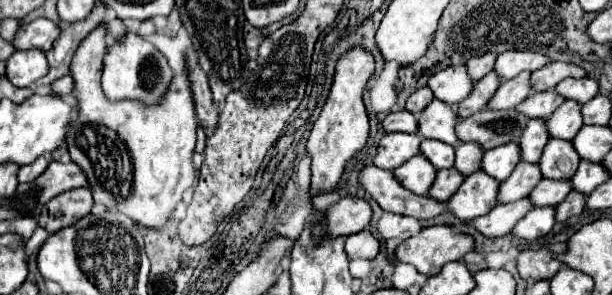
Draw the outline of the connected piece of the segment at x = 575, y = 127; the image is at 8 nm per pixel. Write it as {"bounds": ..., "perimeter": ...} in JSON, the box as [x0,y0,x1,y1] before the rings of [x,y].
{"bounds":[546,100,584,140],"perimeter":[[[566,100],[558,110],[554,110],[554,114],[546,122],[550,136],[572,140],[584,124],[580,118],[580,110],[582,110],[582,104],[572,100]]]}

